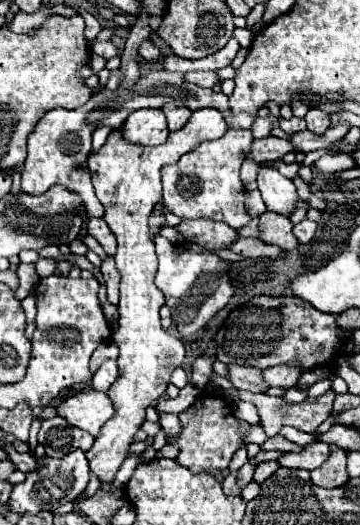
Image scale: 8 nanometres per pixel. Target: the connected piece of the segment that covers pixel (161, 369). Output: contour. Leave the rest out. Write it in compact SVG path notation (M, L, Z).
M201 108L193 112L181 130L171 132L169 140L161 146L135 146L125 142L119 134L109 134L107 142L89 156L89 172L95 194L105 208L103 218L117 238L115 264L121 272L119 326L113 332L113 342L119 348L119 378L109 390L109 398L115 406L115 416L101 428L99 438L87 452L91 472L95 472L101 482L111 482L115 478L115 472L129 452L129 444L133 442L135 432L145 420L147 406L165 392L171 372L185 360L183 342L161 328L159 308L165 304L165 298L153 284L157 272L157 256L149 234L149 216L155 204L161 200L161 166L165 162L177 162L203 140L221 138L225 130L227 124L221 112Z

